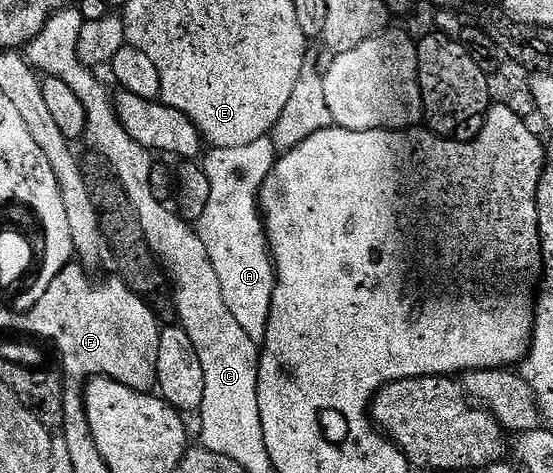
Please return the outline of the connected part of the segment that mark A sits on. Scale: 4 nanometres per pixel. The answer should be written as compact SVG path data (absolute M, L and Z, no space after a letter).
M266 136L254 139L254 143L245 143L243 147L212 147L202 157L204 170L210 179L210 199L206 202L206 211L202 211L200 216L198 232L202 243L206 243L206 255L210 255L210 263L214 263L218 283L222 283L222 295L234 319L238 319L238 327L242 327L246 335L250 335L250 339L257 343L263 342L268 330L272 300L276 291L276 263L272 259L272 249L268 245L268 232L264 229L260 208L260 189L276 166L278 156L278 150L272 140L271 136Z

